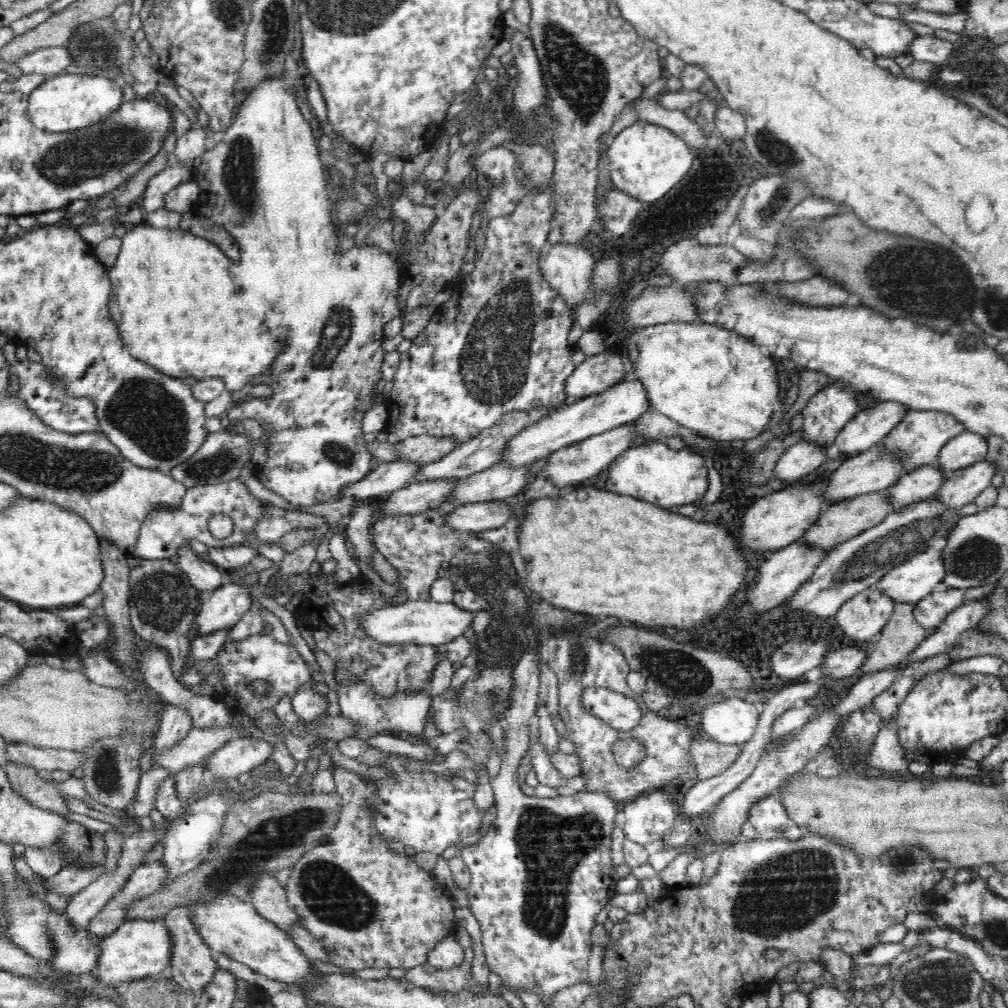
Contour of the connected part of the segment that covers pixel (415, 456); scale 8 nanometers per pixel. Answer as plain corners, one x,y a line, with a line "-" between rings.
422,435
410,437
397,444
400,459
418,465
428,465
446,458
448,454
464,442
459,442
451,436

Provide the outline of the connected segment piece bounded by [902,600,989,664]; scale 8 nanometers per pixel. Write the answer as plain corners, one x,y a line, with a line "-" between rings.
982,600
960,606
958,610
950,613
937,629
931,631
926,640
902,663
922,662
929,656
951,650
970,628
974,628
984,618
988,610
989,604

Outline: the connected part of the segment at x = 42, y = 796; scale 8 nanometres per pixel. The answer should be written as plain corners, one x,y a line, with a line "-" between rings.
7,763
4,769
14,793
26,799
30,805
57,814
69,812
62,799
62,793
51,783
40,778
34,767

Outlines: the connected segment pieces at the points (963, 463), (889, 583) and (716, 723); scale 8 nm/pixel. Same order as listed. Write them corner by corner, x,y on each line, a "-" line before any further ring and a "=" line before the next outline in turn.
966,430
949,440
940,451
940,467
945,474
966,468
988,456
988,439
977,432
=
930,546
888,571
876,585
897,604
916,605
933,593
945,574
943,550
=
739,697
722,698
704,705
701,712
703,731
719,744
745,745
754,736
760,709

